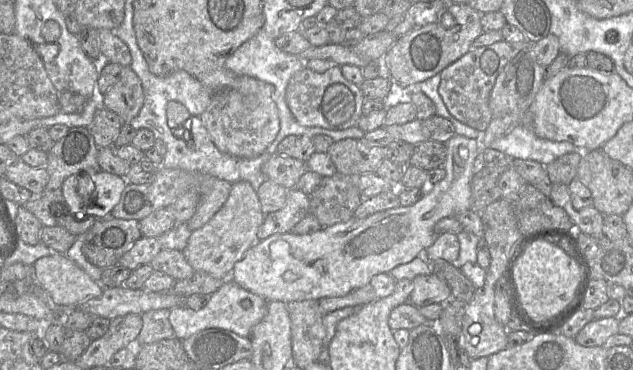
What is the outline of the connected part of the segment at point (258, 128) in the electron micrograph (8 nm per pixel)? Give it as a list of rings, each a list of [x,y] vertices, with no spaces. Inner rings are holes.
[[[238,76],[232,86],[213,93],[201,118],[216,147],[243,158],[264,154],[280,129],[278,107],[273,98],[274,86],[251,76]]]

